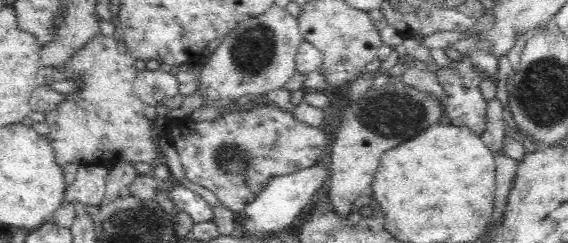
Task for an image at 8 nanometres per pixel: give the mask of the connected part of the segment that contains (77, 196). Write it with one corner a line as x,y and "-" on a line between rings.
79,165
74,181
63,192
63,202
90,205
98,209
106,202
107,173
108,168
105,166

